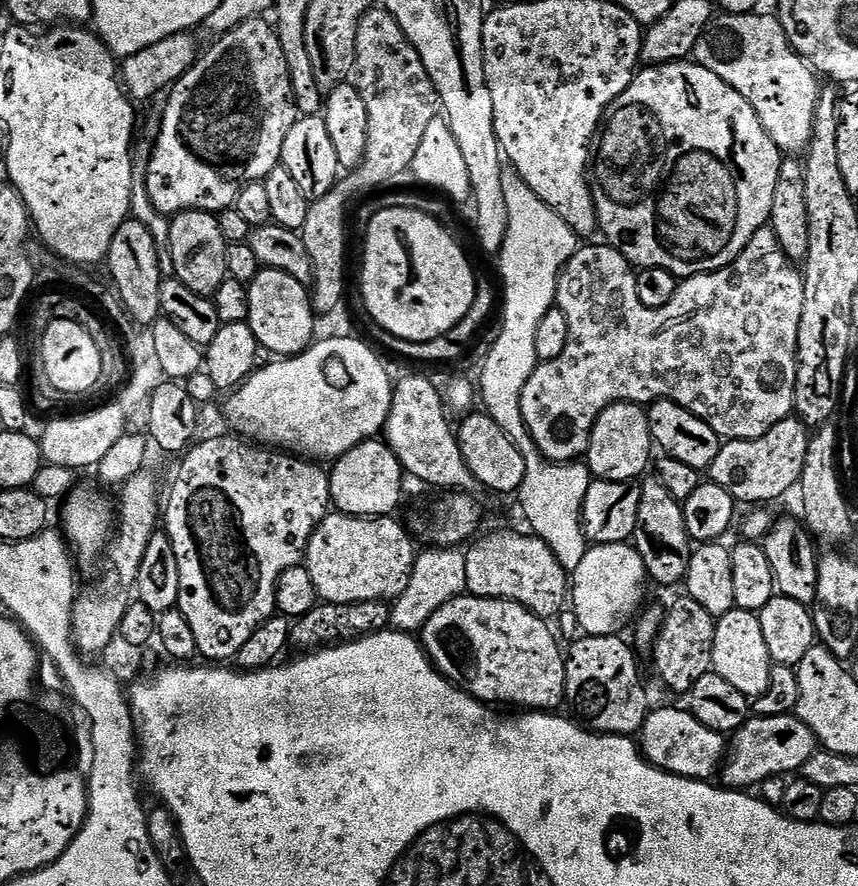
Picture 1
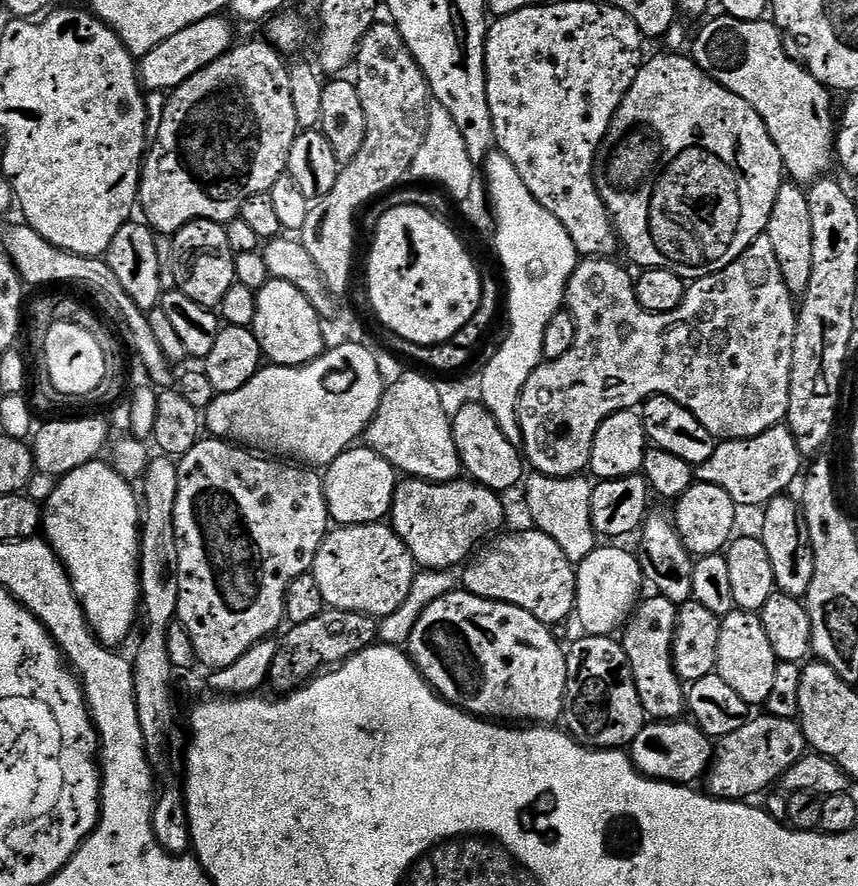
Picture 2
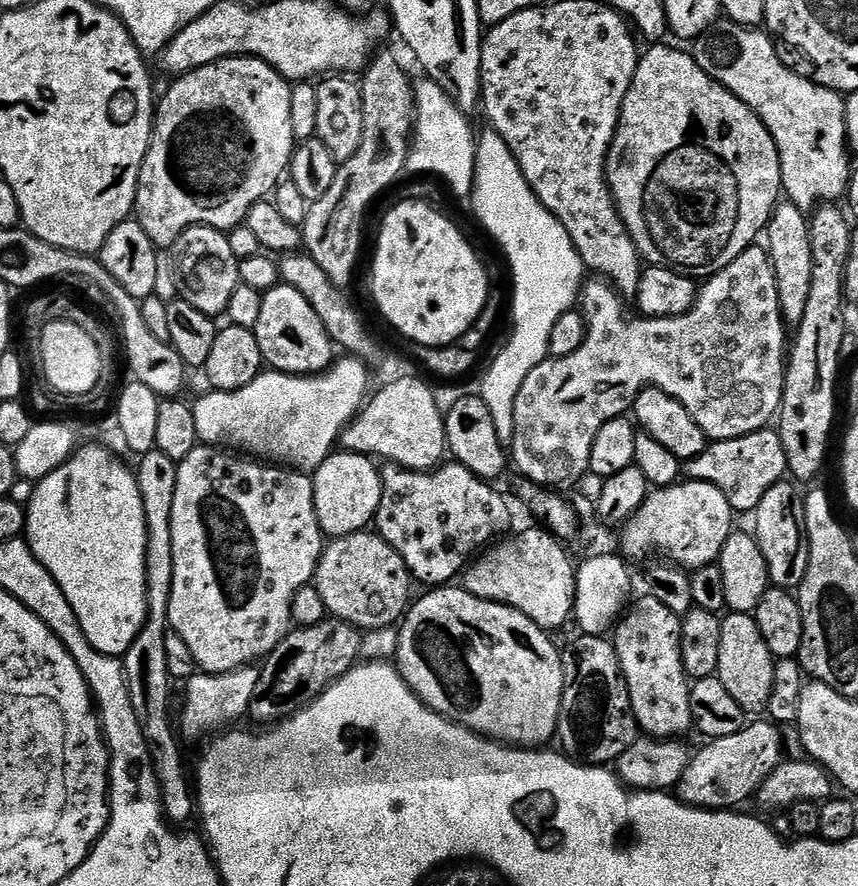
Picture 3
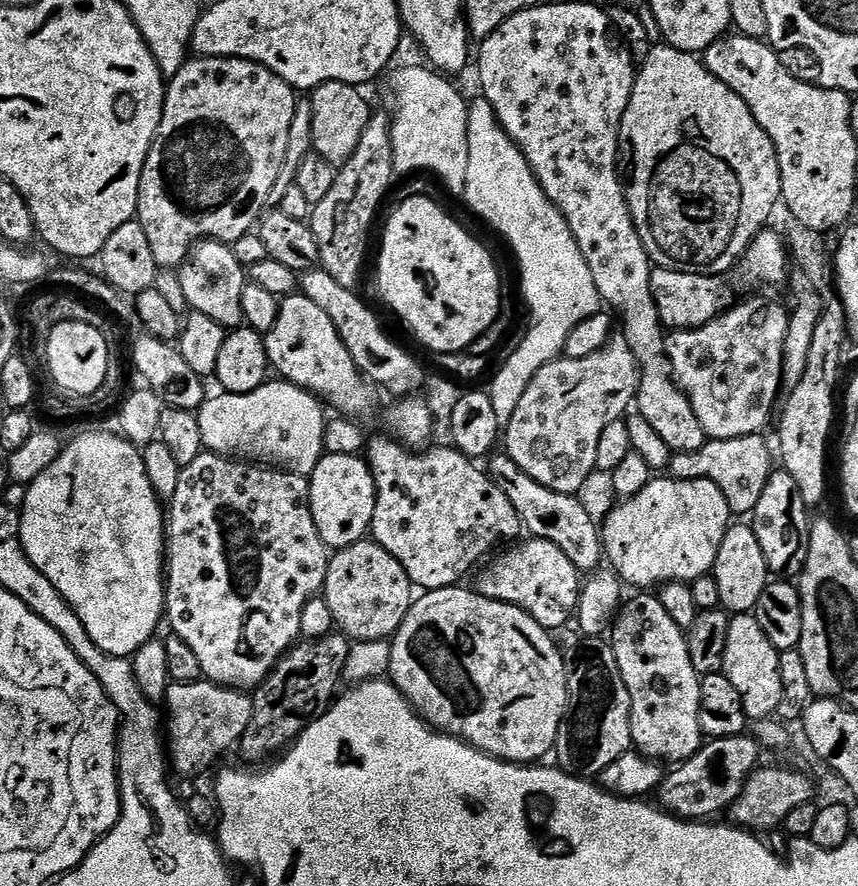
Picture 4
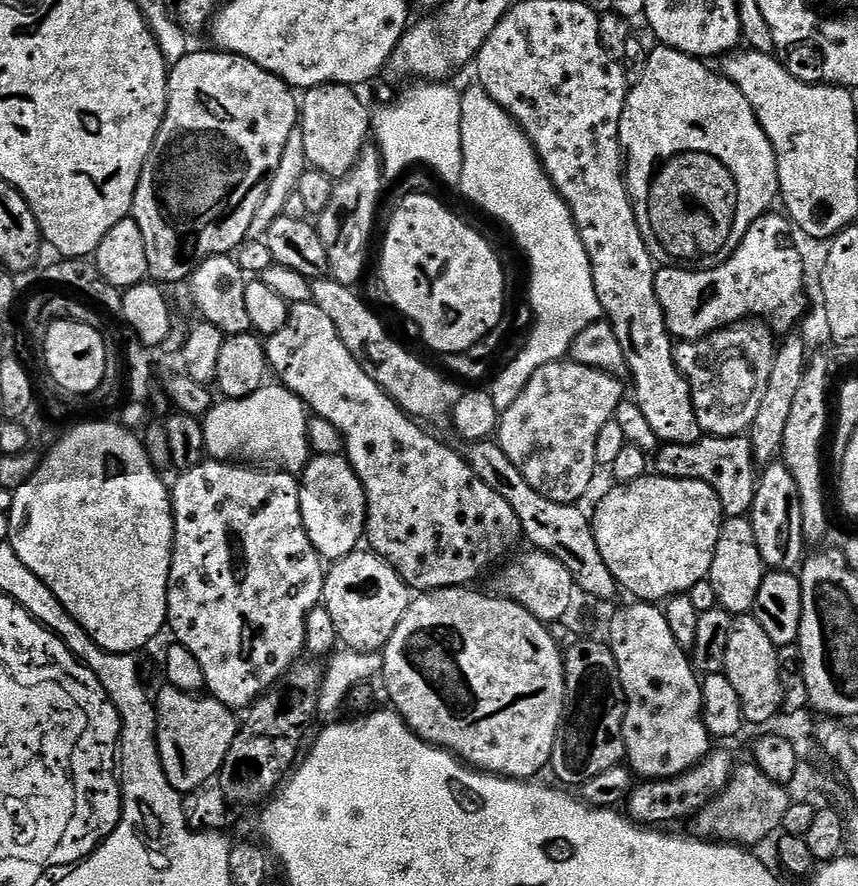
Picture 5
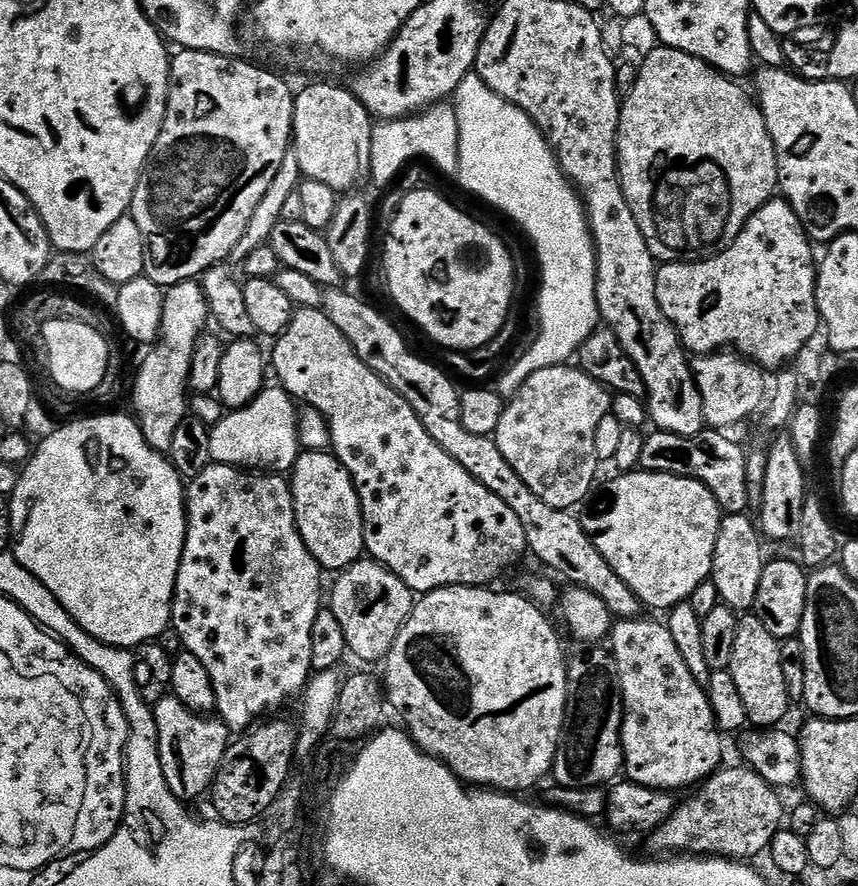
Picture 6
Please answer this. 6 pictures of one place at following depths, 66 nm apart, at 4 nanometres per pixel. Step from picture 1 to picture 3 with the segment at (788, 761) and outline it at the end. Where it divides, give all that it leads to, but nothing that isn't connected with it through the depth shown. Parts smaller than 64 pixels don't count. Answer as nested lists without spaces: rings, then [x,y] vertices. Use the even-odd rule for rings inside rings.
[[[767,719],[757,724],[748,722],[736,734],[709,739],[700,753],[691,757],[691,762],[674,788],[675,795],[683,804],[709,810],[736,810],[760,791],[762,782],[782,762],[784,736],[775,723]]]

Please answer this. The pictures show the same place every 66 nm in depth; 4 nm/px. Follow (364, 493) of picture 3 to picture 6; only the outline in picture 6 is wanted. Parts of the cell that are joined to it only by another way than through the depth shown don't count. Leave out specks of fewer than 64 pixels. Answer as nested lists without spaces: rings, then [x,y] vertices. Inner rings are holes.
[[[301,451],[290,473],[290,483],[302,542],[306,542],[321,569],[328,571],[329,568],[332,574],[336,574],[361,559],[365,555],[362,510],[356,483],[344,463],[331,451]]]

